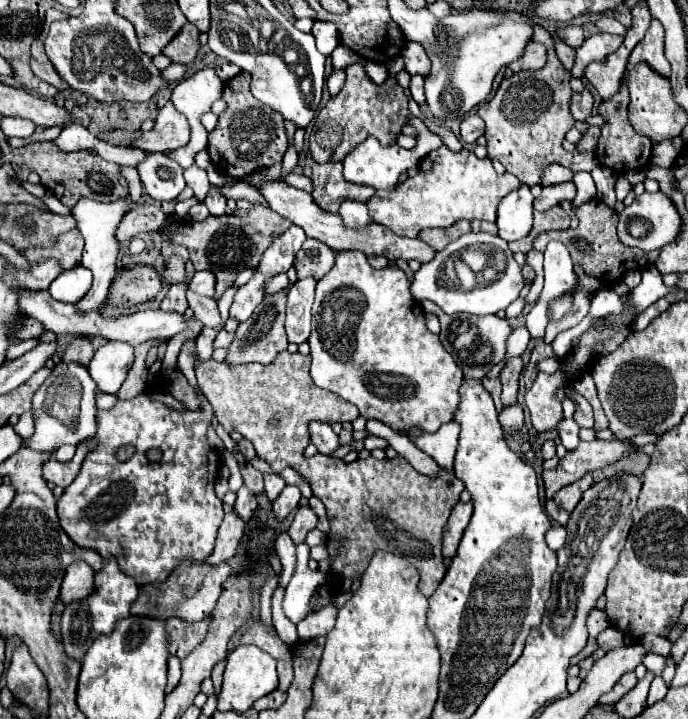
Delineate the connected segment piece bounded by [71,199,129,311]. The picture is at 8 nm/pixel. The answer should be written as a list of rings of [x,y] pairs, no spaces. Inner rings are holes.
[[[79,199],[79,203],[71,209],[71,215],[77,221],[77,229],[85,237],[85,251],[83,251],[81,265],[87,267],[93,273],[91,291],[79,303],[75,303],[75,305],[79,305],[79,311],[99,309],[101,303],[107,297],[111,279],[115,277],[115,271],[117,271],[115,261],[117,261],[117,253],[119,253],[119,243],[115,239],[115,227],[119,225],[119,221],[127,213],[127,209],[129,209],[127,199],[119,199],[115,203],[99,203],[99,201],[93,201],[93,199]]]

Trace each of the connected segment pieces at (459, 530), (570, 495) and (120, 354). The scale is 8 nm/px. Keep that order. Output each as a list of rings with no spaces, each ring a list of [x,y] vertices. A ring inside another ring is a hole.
[[[457,503],[451,511],[451,517],[443,529],[443,557],[453,557],[461,537],[465,533],[465,527],[469,525],[469,517],[473,513],[471,503]]]
[[[587,473],[587,475],[583,475],[579,481],[575,481],[575,483],[567,485],[567,487],[559,489],[553,499],[555,499],[555,503],[557,503],[561,509],[565,509],[567,513],[571,513],[571,511],[575,509],[575,505],[579,503],[583,491],[587,491],[591,485],[593,485],[593,477],[591,477],[591,473]]]
[[[109,341],[95,351],[89,363],[89,373],[95,379],[99,391],[117,393],[133,365],[133,347],[127,343]]]

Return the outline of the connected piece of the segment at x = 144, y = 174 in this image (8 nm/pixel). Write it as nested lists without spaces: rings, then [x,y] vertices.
[[[149,153],[145,161],[137,163],[137,171],[147,195],[155,201],[175,201],[185,189],[183,167],[165,153]]]

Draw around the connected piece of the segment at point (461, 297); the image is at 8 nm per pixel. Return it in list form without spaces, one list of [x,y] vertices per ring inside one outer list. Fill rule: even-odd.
[[[467,233],[461,235],[457,241],[449,243],[445,249],[436,253],[435,259],[422,264],[420,269],[414,274],[414,281],[410,291],[413,299],[423,301],[429,299],[437,303],[443,313],[455,315],[455,313],[469,313],[469,315],[491,315],[501,309],[507,309],[509,303],[513,303],[523,289],[523,275],[521,267],[515,263],[513,253],[507,247],[507,241],[503,241],[499,235],[489,235],[489,233]],[[489,247],[499,249],[505,253],[505,269],[495,275],[487,275],[483,271],[473,271],[465,261],[463,253],[471,249],[481,249],[487,251]]]

